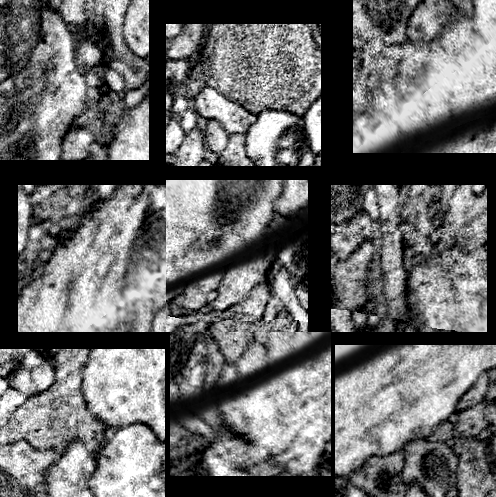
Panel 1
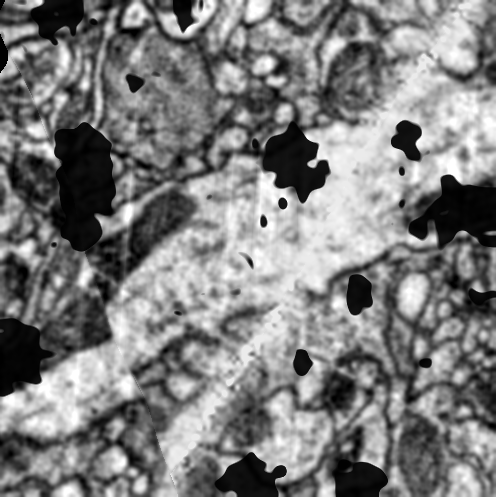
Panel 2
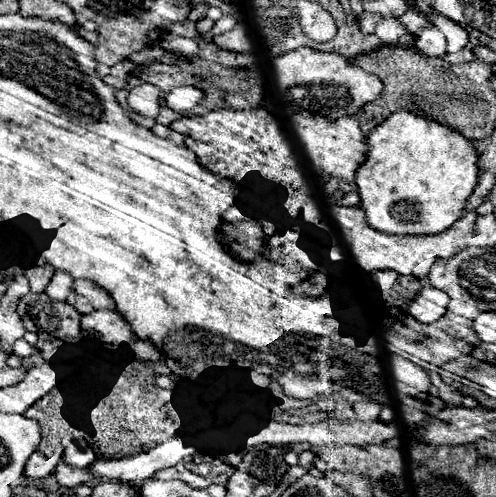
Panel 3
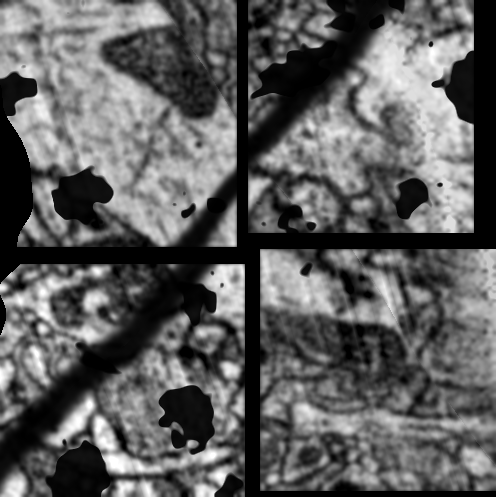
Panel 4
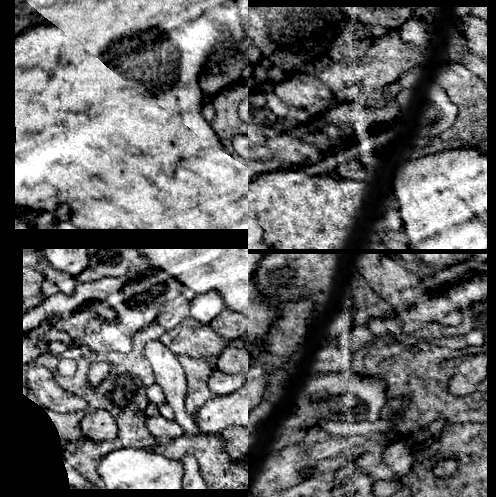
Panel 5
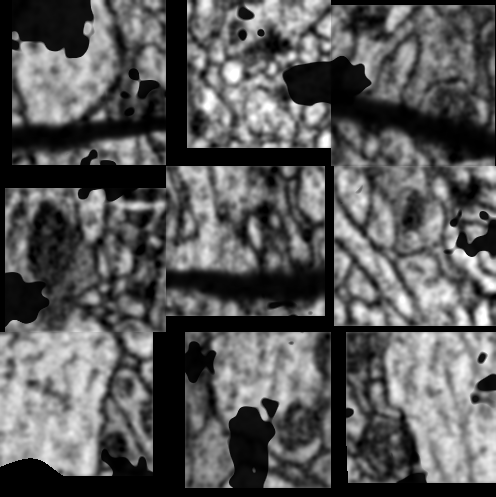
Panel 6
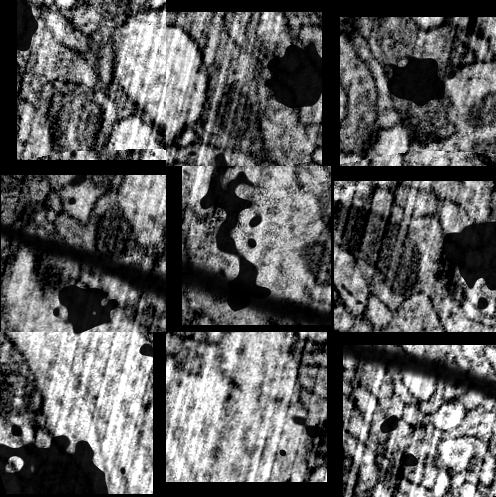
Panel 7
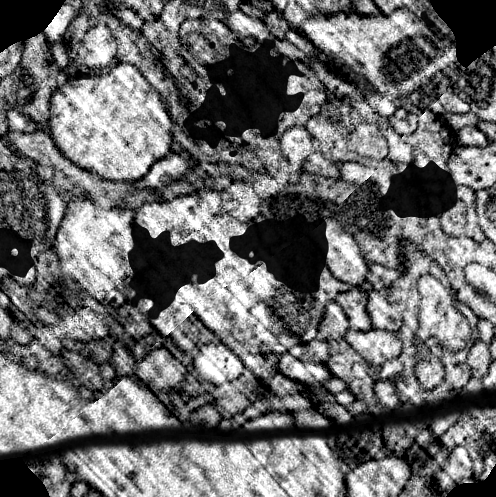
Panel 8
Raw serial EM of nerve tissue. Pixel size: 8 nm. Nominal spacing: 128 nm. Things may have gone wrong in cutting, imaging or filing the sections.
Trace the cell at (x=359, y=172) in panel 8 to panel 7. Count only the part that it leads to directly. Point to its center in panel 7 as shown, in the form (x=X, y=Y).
(x=455, y=223)

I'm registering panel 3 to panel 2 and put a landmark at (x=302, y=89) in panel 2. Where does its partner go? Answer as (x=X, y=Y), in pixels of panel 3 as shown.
(x=22, y=298)

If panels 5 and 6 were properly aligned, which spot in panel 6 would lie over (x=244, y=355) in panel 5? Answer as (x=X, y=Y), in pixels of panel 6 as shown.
(x=376, y=312)

